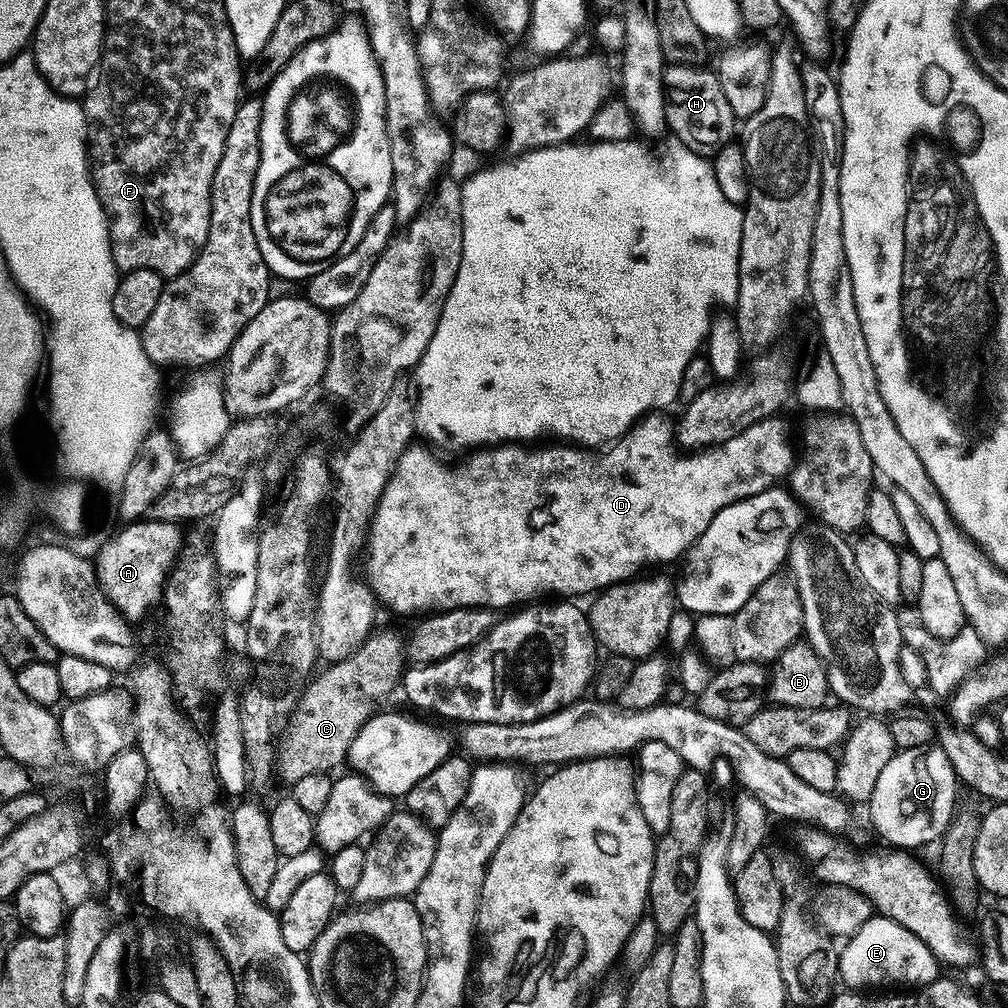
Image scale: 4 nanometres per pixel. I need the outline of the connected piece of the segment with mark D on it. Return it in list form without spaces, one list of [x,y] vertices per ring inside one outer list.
[[[649,414],[643,420],[636,421],[628,433],[607,449],[609,452],[601,460],[592,456],[596,454],[583,447],[569,446],[564,442],[552,442],[549,448],[525,446],[520,442],[484,446],[479,450],[469,451],[465,455],[469,456],[461,464],[447,464],[446,461],[439,460],[435,456],[437,453],[423,443],[420,443],[421,445],[413,443],[405,447],[398,458],[395,470],[392,471],[392,476],[382,490],[380,501],[376,504],[376,512],[372,516],[371,524],[368,525],[366,537],[368,557],[364,560],[364,572],[362,571],[368,589],[372,591],[375,599],[383,607],[385,604],[390,611],[420,612],[416,614],[428,614],[433,610],[445,608],[501,610],[500,608],[510,605],[514,600],[522,600],[526,596],[539,597],[536,596],[539,592],[560,592],[556,594],[564,598],[580,598],[576,596],[584,596],[587,592],[596,594],[610,585],[635,577],[637,575],[635,572],[639,568],[646,567],[647,564],[668,564],[676,559],[679,561],[706,530],[706,526],[710,526],[710,521],[713,520],[714,514],[718,514],[718,510],[726,510],[726,506],[734,502],[745,500],[754,494],[762,494],[762,490],[783,481],[793,468],[794,457],[792,458],[792,448],[788,445],[788,428],[780,421],[779,415],[746,426],[726,442],[714,444],[711,448],[703,450],[692,450],[687,454],[678,450],[674,443],[673,421],[668,421],[664,416],[667,415]]]

